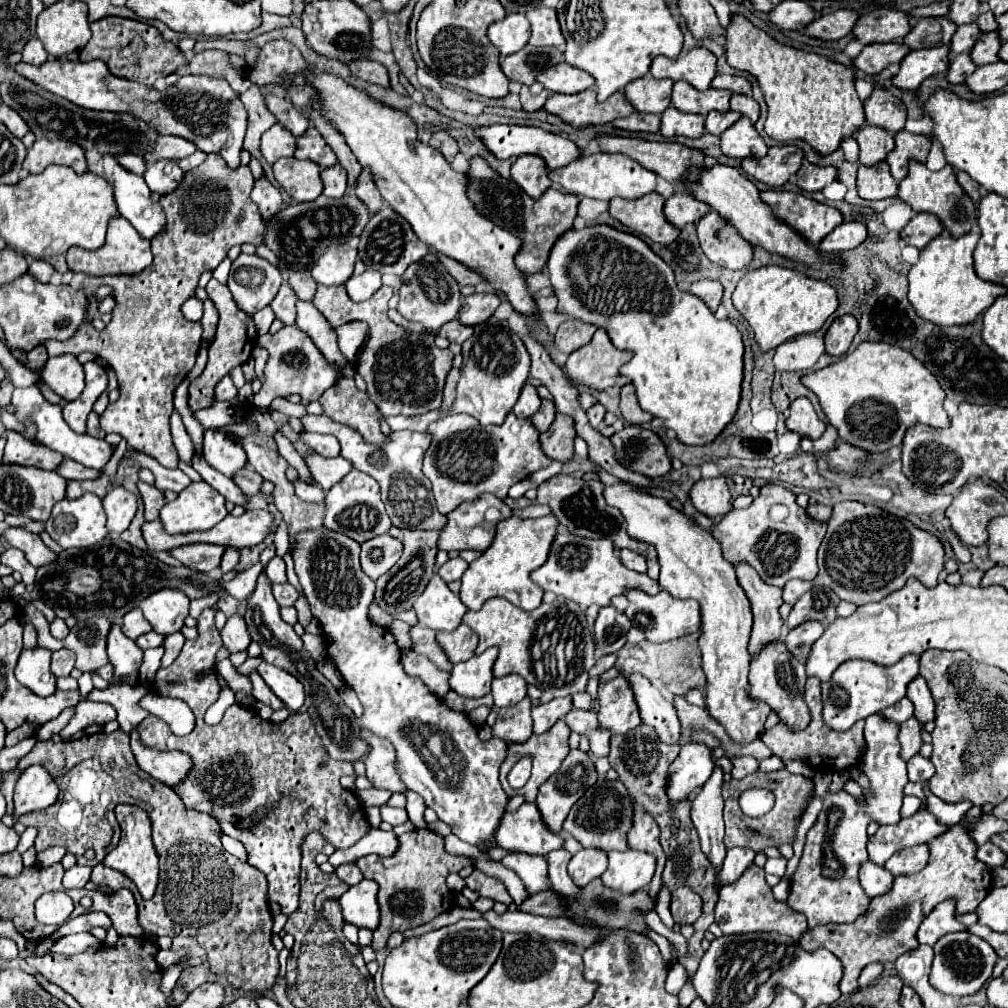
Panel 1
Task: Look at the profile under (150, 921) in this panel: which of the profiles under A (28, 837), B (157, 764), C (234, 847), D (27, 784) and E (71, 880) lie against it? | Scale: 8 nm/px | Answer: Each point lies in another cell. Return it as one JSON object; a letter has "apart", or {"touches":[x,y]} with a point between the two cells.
{"A":{"touches":[37,833]},"B":{"touches":[138,765]},"C":{"touches":[227,850]},"D":{"touches":[48,805]},"E":{"touches":[85,865]}}

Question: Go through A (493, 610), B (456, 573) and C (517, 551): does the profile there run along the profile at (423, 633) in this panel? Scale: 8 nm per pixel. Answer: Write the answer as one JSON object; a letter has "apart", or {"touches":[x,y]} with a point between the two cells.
{"A":"apart","B":"apart","C":"apart"}

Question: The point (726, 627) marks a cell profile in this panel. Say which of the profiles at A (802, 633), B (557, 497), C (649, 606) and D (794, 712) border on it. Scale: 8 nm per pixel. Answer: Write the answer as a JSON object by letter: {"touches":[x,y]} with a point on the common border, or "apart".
{"A":"apart","B":{"touches":[629,535]},"C":{"touches":[687,598]},"D":{"touches":[748,688]}}

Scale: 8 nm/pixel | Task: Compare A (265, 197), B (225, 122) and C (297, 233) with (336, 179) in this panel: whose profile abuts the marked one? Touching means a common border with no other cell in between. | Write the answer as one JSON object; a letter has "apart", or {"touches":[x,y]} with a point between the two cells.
{"A":"apart","B":"apart","C":{"touches":[336,196]}}

